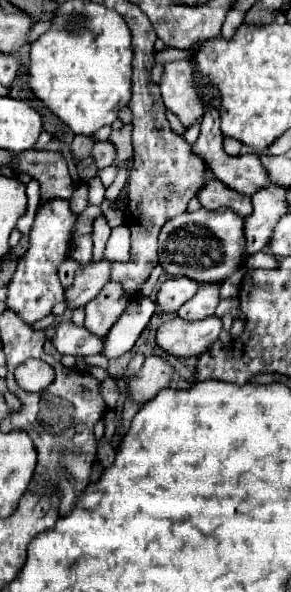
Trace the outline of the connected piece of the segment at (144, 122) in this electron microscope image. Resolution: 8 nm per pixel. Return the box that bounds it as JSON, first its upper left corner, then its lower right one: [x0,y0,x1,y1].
[112,18,204,296]

